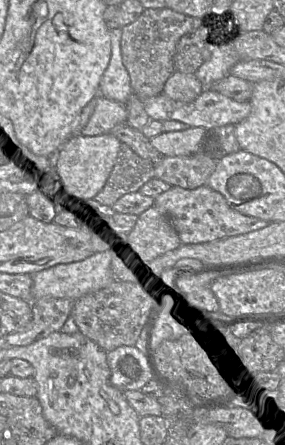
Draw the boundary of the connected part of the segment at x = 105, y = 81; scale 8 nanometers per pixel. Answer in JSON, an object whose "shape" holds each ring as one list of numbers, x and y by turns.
{"shape":[[122,28,111,30,111,58,100,81,99,95,125,104,133,90,122,61,121,38]]}

